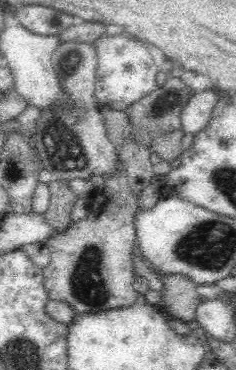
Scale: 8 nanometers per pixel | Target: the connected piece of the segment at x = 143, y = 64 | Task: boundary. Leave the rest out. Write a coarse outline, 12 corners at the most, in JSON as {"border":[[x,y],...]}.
{"border":[[104,33],[93,97],[126,111],[158,85],[143,41]]}

